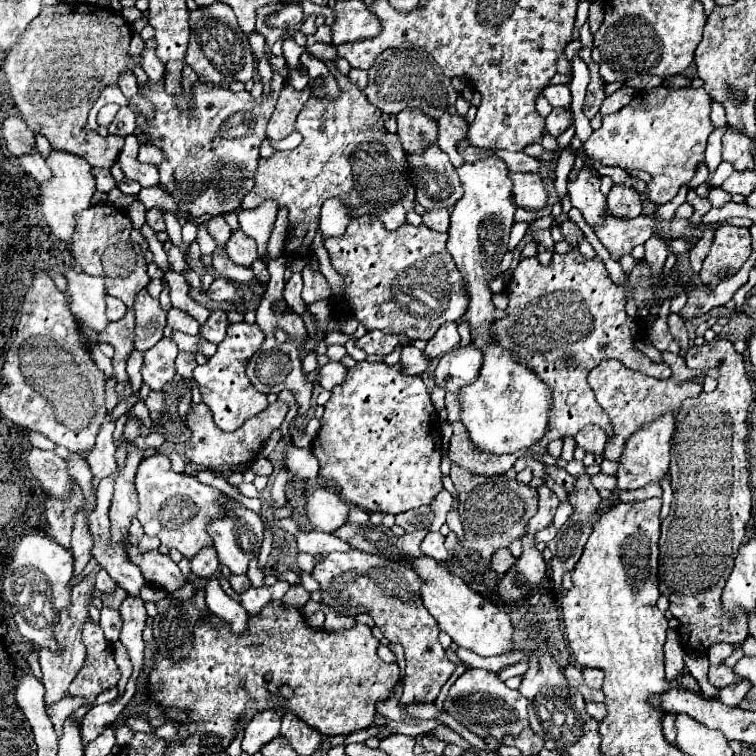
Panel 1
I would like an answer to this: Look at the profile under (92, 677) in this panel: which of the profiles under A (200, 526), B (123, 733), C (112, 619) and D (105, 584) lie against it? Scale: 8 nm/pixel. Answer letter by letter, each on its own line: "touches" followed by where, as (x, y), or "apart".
A: apart
B: apart
C: touches (103, 633)
D: apart

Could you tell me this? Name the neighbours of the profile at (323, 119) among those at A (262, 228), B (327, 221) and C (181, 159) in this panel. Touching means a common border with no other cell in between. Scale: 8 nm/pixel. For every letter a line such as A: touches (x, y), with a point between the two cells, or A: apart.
A: touches (260, 204)
B: touches (342, 203)
C: touches (253, 183)

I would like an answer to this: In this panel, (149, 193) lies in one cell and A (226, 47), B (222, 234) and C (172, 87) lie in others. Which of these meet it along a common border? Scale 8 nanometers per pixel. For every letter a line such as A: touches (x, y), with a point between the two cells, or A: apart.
A: apart
B: apart
C: apart

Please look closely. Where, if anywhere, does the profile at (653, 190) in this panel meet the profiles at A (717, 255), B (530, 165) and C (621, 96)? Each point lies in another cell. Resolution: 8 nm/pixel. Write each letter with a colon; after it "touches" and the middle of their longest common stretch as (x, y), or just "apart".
A: apart
B: apart
C: touches (621, 107)

